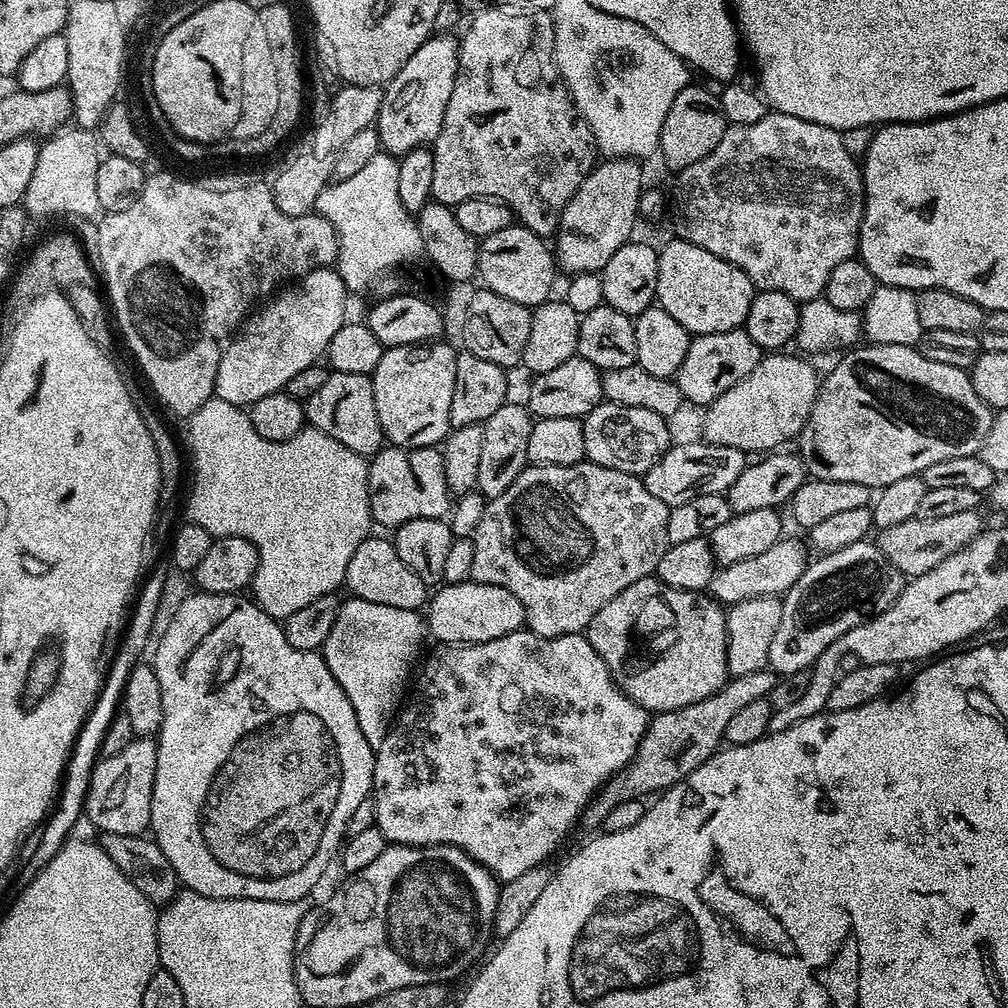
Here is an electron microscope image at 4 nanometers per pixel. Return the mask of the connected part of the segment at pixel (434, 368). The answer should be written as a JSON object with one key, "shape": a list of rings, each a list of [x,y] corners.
{"shape":[[[445,342],[407,344],[385,348],[378,366],[372,371],[374,406],[378,410],[378,422],[384,431],[385,441],[394,448],[435,448],[452,428],[450,422],[450,398],[454,398],[454,374],[456,373],[455,347]]]}

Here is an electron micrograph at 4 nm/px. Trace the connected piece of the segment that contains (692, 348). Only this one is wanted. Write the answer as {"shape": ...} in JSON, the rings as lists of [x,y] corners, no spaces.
{"shape":[[[743,327],[714,334],[693,335],[688,341],[686,358],[682,358],[682,366],[674,379],[689,405],[707,406],[726,394],[730,386],[738,386],[738,382],[742,382],[742,378],[746,378],[746,374],[750,374],[750,370],[758,366],[761,355],[762,350]]]}

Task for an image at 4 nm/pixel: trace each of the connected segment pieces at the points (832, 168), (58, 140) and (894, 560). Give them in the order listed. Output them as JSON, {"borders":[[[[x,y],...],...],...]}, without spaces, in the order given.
{"borders":[[[[772,110],[762,118],[762,122],[750,122],[750,126],[733,124],[725,127],[718,146],[714,146],[714,150],[710,150],[706,158],[679,169],[677,176],[680,177],[676,180],[676,189],[673,190],[672,196],[670,192],[670,216],[672,212],[672,224],[676,227],[675,235],[694,246],[702,246],[702,250],[710,250],[710,254],[738,266],[746,274],[746,278],[750,278],[753,289],[762,292],[781,292],[798,302],[814,300],[823,297],[830,270],[834,270],[838,262],[846,262],[857,255],[860,246],[860,223],[864,217],[864,174],[857,157],[846,150],[841,133],[835,128],[827,128]]],[[[68,126],[47,137],[40,144],[38,162],[34,166],[34,174],[30,178],[30,186],[26,186],[26,194],[22,201],[24,211],[32,218],[36,218],[36,216],[95,217],[101,211],[98,202],[98,166],[101,159],[102,144],[95,131],[79,126]]],[[[975,508],[962,510],[958,514],[949,514],[943,518],[933,520],[911,519],[899,522],[896,526],[879,529],[880,537],[874,540],[877,548],[891,564],[897,568],[906,578],[926,574],[926,570],[932,570],[938,566],[938,562],[944,562],[950,554],[962,550],[985,527],[984,520],[979,516],[980,512]]]]}

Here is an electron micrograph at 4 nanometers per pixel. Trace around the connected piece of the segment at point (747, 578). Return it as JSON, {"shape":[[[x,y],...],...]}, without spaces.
{"shape":[[[782,538],[765,550],[762,554],[754,554],[754,558],[742,558],[742,562],[734,562],[721,567],[714,574],[712,581],[708,583],[707,591],[713,601],[721,606],[731,606],[742,602],[746,598],[758,598],[759,596],[779,596],[784,593],[802,578],[805,568],[810,563],[809,549],[800,540],[788,540]]]}

